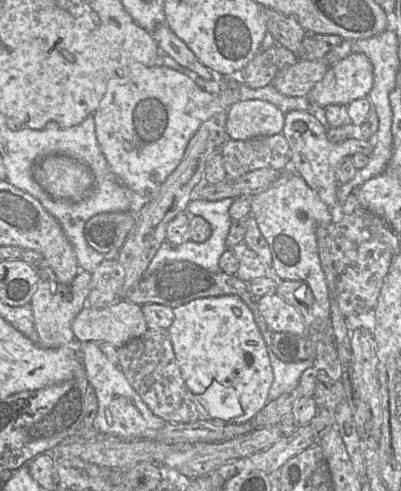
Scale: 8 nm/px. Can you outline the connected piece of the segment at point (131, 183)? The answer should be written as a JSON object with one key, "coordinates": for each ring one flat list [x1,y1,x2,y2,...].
{"coordinates":[[135,65,127,73,109,81,98,108,92,114,97,141,111,169,122,183,141,196,151,196,178,166,199,126,216,112,228,109,236,100,240,100,240,84,223,85,219,91,206,91,188,76,171,68]]}

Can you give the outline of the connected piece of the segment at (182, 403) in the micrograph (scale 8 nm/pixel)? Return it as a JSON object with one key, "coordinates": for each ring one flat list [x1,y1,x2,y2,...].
{"coordinates":[[147,329,142,335,117,348,118,367,129,384,148,406,151,412,169,423,189,423,199,420,196,399,187,388,175,358,167,329]]}

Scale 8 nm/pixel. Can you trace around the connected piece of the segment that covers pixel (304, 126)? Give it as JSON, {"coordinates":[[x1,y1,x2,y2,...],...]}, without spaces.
{"coordinates":[[292,110,285,114,282,134,286,138,291,151,291,165,298,175,314,189,322,201,329,207,339,204,337,188,339,183,336,170,345,159,356,153,371,156,374,150,373,139,349,138,341,142,331,142,327,138,326,127,312,114,304,110]]}

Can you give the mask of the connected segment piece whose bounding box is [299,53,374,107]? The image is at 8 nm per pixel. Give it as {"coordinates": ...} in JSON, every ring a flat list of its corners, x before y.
{"coordinates":[[351,53,346,58,330,65,322,80,315,84,309,94,307,96,299,97,307,97,314,105,320,107,329,105,348,105,356,99,367,97,372,89,373,81,373,66,369,58,363,53]]}

